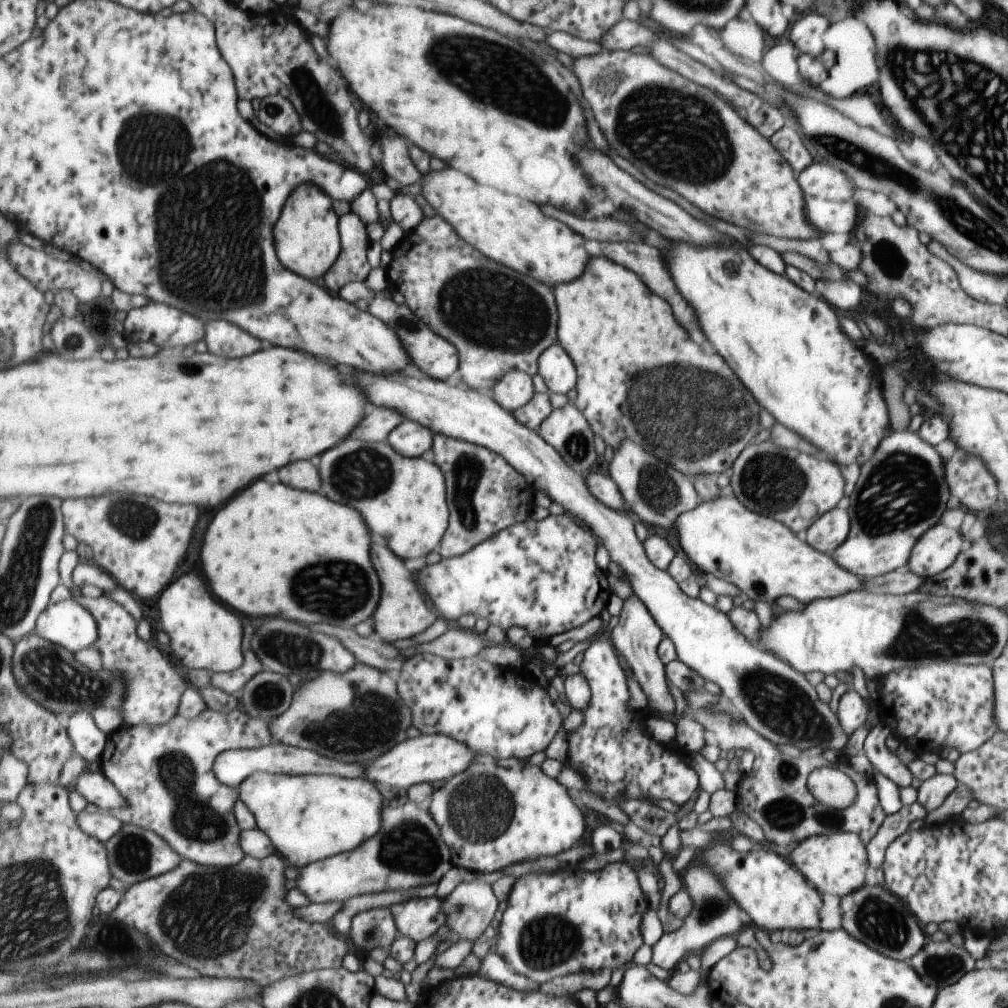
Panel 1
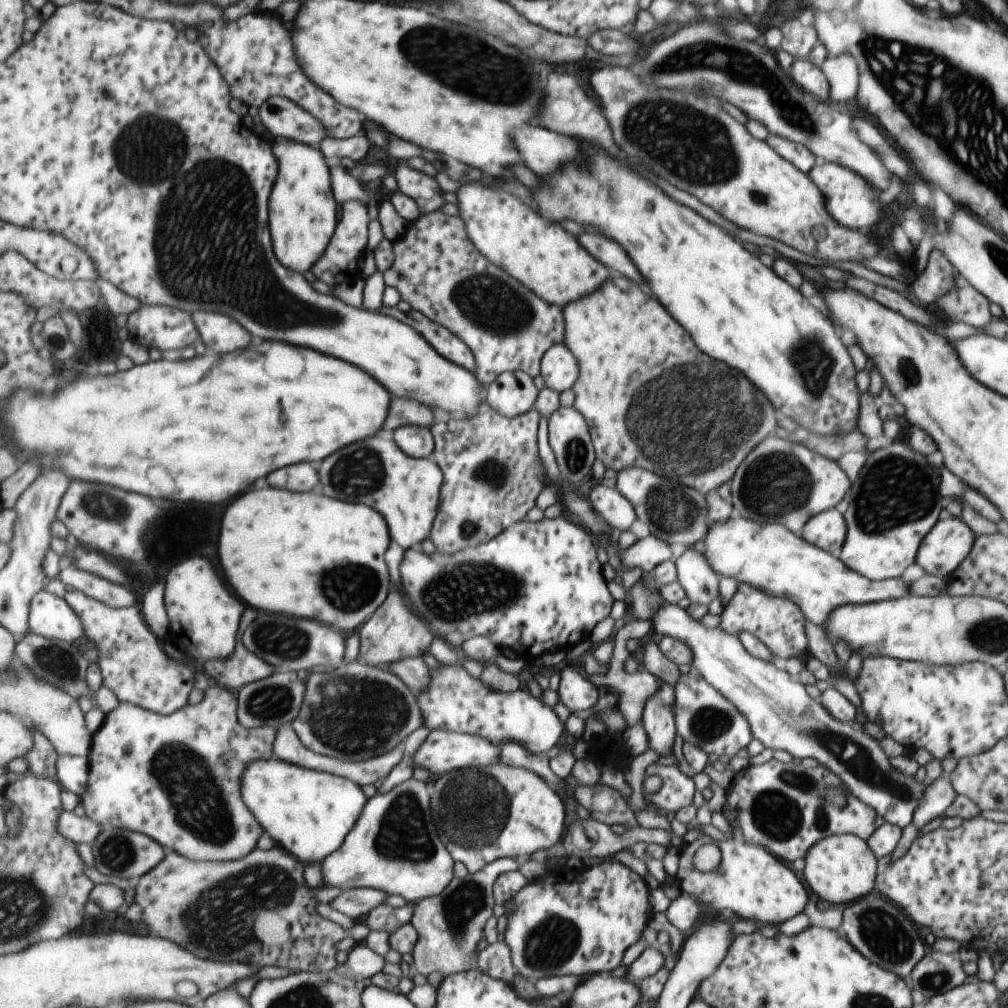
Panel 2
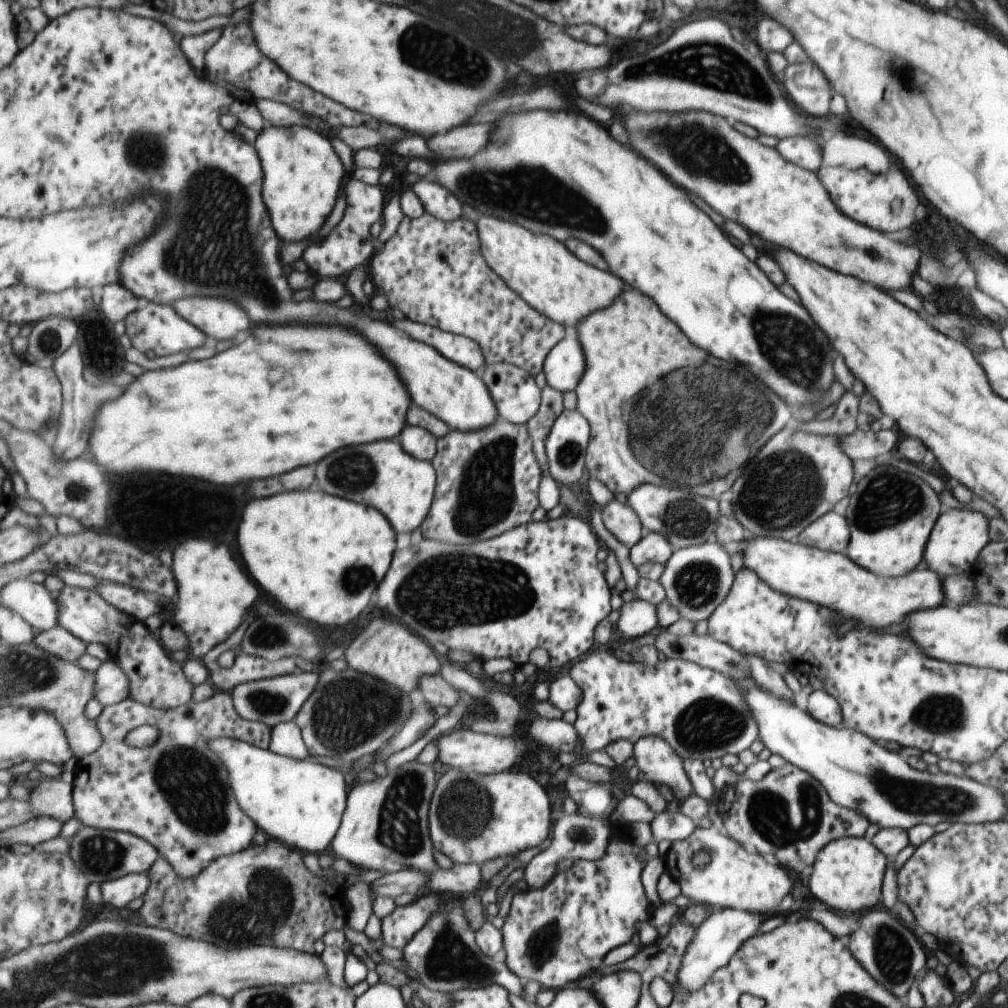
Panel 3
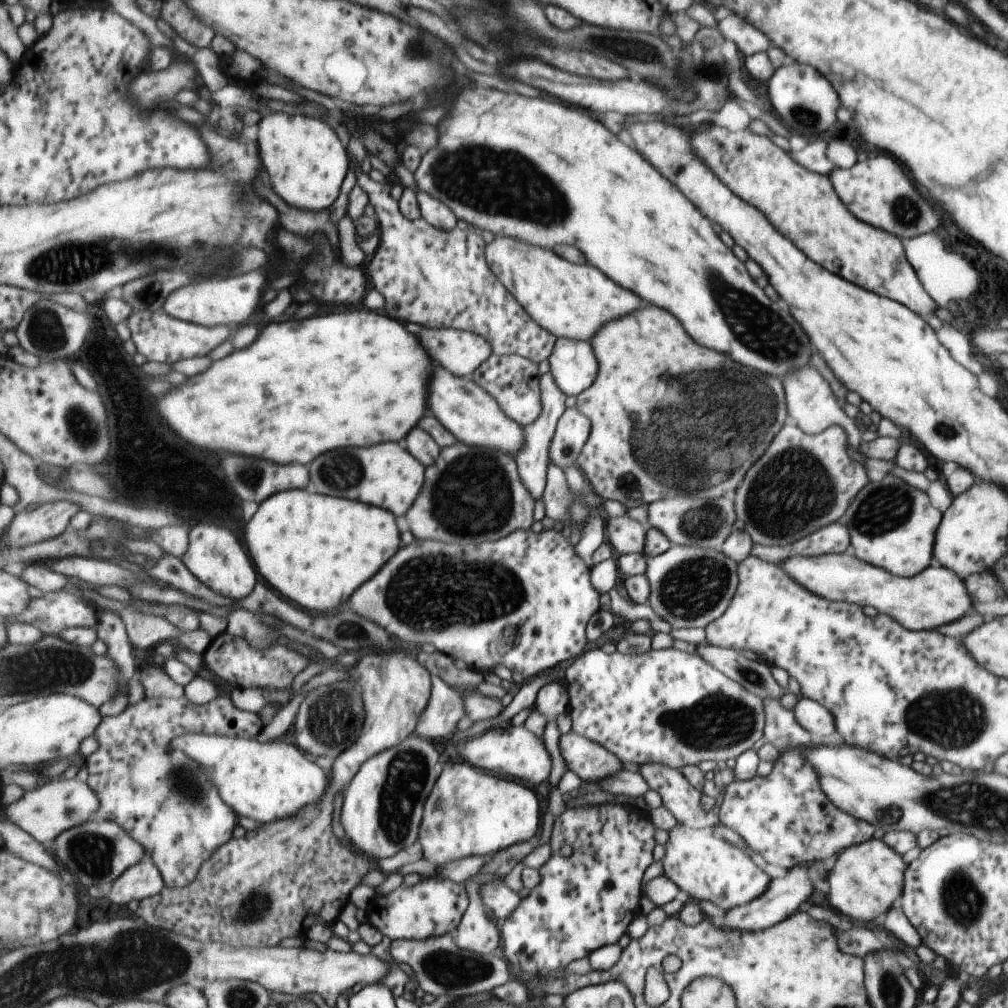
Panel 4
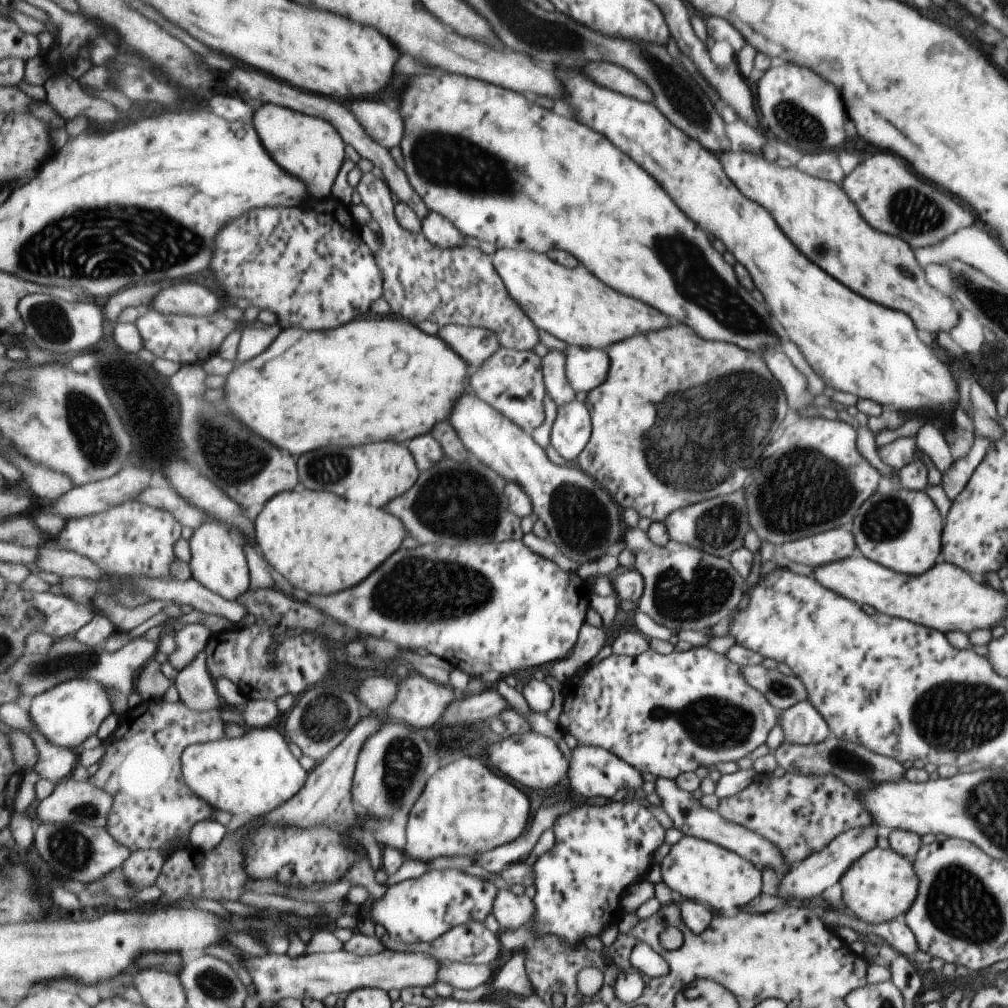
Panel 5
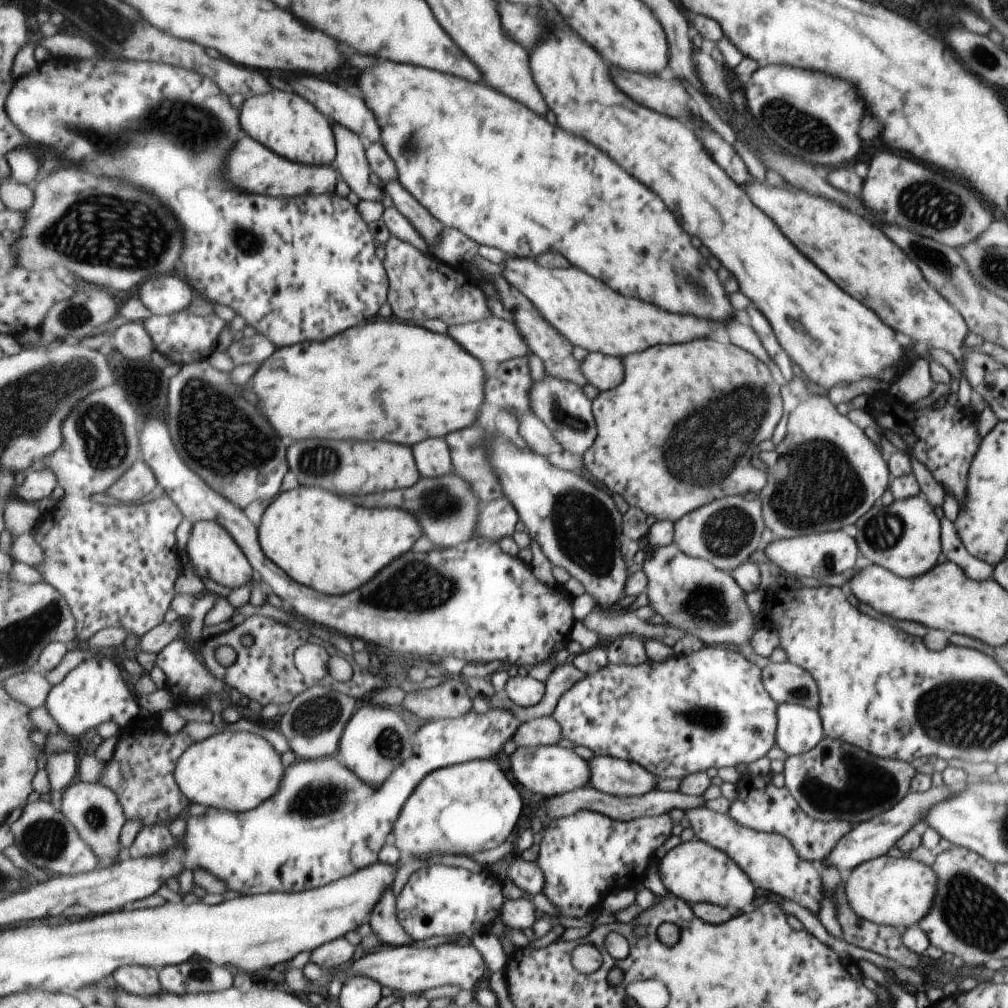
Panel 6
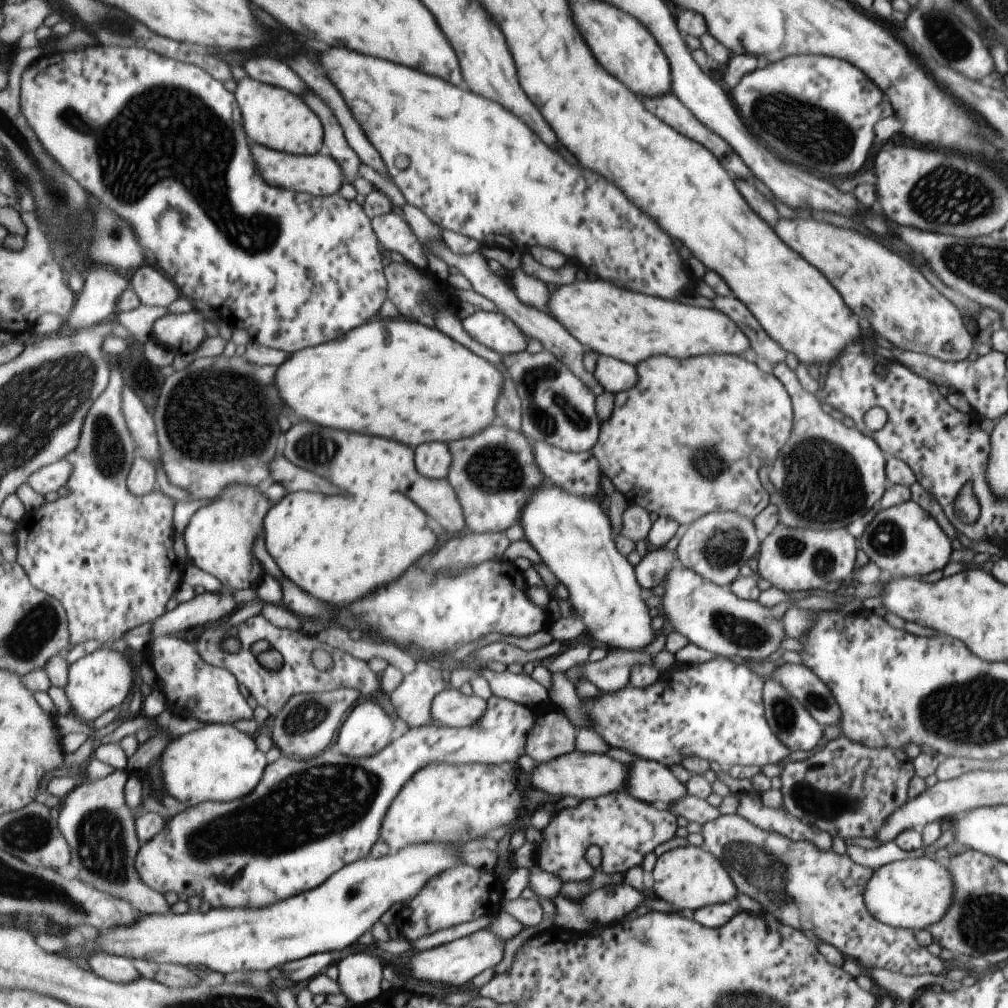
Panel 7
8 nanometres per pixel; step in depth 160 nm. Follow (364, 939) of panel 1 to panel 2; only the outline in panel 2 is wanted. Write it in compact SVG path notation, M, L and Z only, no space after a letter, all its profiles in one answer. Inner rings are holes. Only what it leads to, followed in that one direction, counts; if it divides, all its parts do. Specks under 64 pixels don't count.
M383 903L365 917L365 922L372 931L387 931L392 935L405 923L411 922L416 906L417 904L408 904L406 907L395 908L389 903Z

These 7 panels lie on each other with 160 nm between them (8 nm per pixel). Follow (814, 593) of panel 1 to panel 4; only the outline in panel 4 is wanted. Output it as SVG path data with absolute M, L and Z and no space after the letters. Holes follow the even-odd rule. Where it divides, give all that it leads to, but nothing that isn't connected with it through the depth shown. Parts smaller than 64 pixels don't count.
M844 553L812 557L792 555L781 565L776 565L781 567L797 584L817 596L825 597L827 600L843 600L845 602L853 602L853 604L861 604L861 606L871 606L877 612L893 616L893 620L901 620L901 624L905 624L905 628L913 628L913 630L937 628L941 624L953 622L969 614L970 608L973 608L973 600L969 596L964 581L957 573L939 564L929 565L929 568L924 568L919 575L912 577L894 575L883 570L883 568L858 559L855 555L851 556L851 554Z

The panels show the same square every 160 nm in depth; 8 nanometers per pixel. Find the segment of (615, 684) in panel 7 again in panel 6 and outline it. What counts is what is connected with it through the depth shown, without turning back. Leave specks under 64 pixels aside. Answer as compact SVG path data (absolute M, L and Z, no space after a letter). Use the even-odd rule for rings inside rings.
M569 662L569 664L563 663L561 666L553 669L549 675L545 682L545 696L539 704L533 705L532 707L520 707L501 692L498 692L495 697L487 700L494 707L501 707L502 709L513 711L521 719L522 723L526 723L531 719L552 715L564 692L573 688L574 684L582 681L587 676L589 675L579 670L573 662Z

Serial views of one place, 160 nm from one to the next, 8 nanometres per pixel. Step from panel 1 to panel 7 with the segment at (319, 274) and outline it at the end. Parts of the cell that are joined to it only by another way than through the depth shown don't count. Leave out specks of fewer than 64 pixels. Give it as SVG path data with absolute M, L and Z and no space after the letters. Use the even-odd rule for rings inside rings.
M243 78L234 93L241 105L244 125L252 142L294 155L316 155L324 151L323 124L319 116L293 92L253 78Z

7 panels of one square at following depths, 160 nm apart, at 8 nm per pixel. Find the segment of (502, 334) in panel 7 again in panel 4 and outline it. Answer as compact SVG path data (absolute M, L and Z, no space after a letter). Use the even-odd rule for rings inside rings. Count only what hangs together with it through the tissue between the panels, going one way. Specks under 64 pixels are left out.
M442 328L423 330L421 342L429 348L430 355L437 356L437 364L460 377L472 377L474 372L492 355L492 344L477 333L465 329Z

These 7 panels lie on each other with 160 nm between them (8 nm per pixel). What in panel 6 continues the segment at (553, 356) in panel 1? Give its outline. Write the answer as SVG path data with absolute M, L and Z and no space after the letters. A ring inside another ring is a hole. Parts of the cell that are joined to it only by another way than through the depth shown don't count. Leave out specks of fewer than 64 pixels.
M589 353L582 362L582 371L599 391L617 388L623 380L621 360L603 353Z

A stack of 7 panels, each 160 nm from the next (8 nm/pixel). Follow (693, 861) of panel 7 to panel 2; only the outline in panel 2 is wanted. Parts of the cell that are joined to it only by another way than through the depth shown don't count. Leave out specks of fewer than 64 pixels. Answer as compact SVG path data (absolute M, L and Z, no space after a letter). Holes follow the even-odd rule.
M700 834L691 843L683 843L679 848L677 870L673 876L681 892L691 895L697 902L704 902L717 913L731 910L735 919L752 920L757 925L777 926L799 914L806 905L807 896L795 874L775 860L759 845L751 846L733 837L718 840ZM713 843L720 850L717 870L702 873L692 865L692 856L702 844Z

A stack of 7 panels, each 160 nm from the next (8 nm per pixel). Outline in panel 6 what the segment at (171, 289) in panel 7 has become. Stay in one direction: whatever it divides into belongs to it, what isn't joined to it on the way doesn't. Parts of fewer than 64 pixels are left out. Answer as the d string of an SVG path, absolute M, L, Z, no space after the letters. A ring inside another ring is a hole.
M161 274L147 280L138 296L153 315L172 315L186 310L193 300L193 290L179 276Z

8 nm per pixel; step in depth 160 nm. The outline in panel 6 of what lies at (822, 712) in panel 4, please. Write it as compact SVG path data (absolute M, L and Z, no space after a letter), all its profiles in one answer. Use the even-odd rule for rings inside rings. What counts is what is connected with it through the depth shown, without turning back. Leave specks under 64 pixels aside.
M776 703L775 742L787 757L810 751L823 737L823 720L818 711L793 703Z

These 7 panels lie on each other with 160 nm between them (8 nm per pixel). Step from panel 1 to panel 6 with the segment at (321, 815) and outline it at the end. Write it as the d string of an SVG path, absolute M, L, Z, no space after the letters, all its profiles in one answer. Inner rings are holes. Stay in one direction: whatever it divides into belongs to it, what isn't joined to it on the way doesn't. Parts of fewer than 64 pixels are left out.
M223 731L194 742L176 764L176 781L192 803L235 812L250 811L275 794L286 767L281 754L257 734Z

